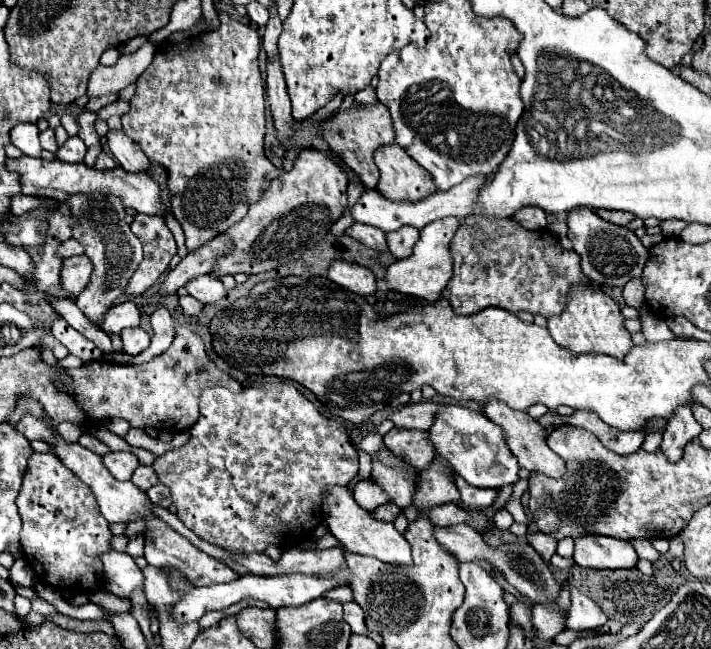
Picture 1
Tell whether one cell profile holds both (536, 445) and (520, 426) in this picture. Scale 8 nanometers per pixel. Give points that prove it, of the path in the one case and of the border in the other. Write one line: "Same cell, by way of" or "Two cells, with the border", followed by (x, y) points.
Same cell, by way of (526, 438)

